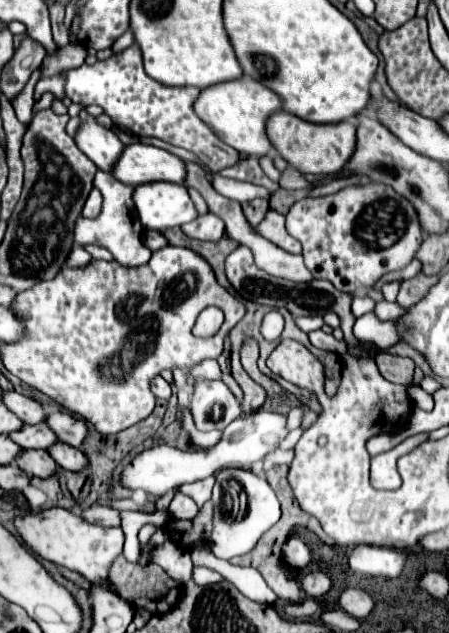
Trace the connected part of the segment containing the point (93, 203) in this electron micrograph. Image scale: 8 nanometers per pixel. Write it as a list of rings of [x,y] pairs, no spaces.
[[[93,187],[93,191],[89,193],[87,201],[85,201],[85,207],[83,207],[83,217],[95,217],[101,209],[101,193],[99,189]]]

